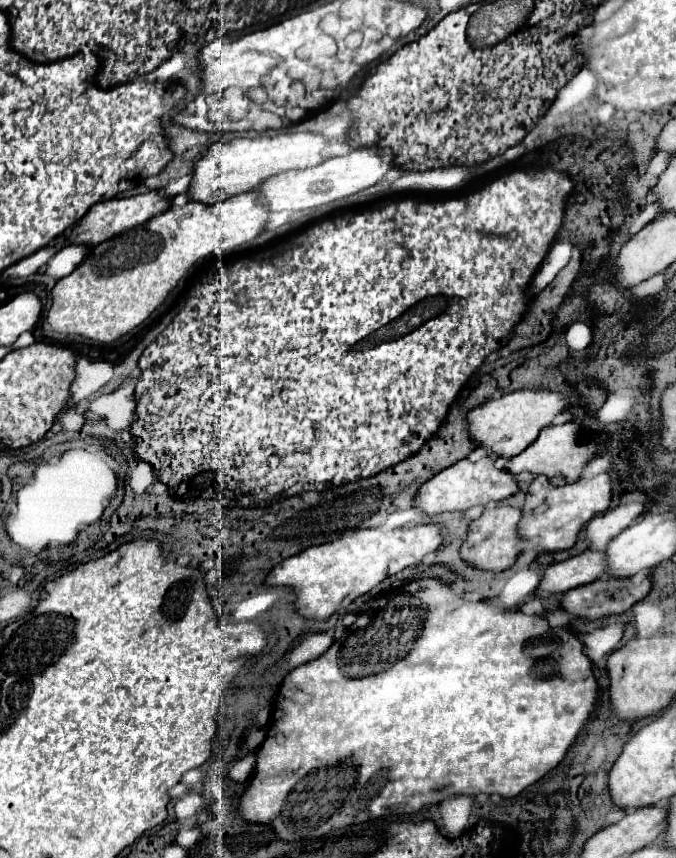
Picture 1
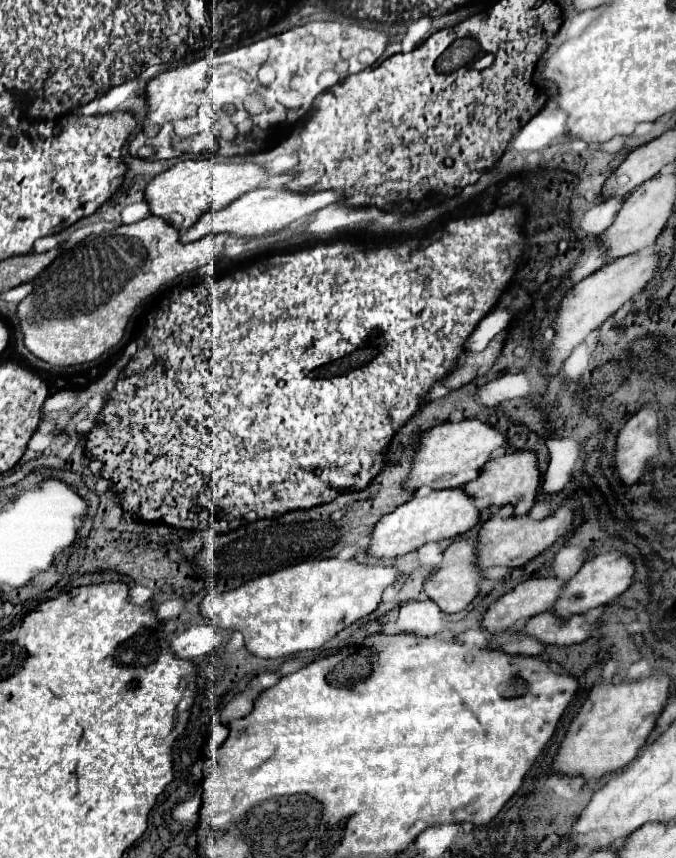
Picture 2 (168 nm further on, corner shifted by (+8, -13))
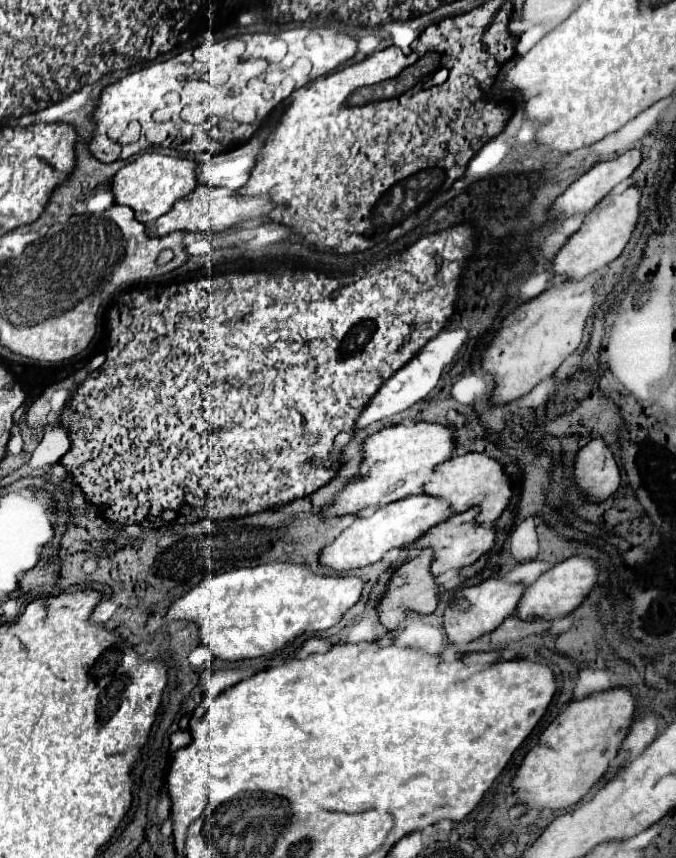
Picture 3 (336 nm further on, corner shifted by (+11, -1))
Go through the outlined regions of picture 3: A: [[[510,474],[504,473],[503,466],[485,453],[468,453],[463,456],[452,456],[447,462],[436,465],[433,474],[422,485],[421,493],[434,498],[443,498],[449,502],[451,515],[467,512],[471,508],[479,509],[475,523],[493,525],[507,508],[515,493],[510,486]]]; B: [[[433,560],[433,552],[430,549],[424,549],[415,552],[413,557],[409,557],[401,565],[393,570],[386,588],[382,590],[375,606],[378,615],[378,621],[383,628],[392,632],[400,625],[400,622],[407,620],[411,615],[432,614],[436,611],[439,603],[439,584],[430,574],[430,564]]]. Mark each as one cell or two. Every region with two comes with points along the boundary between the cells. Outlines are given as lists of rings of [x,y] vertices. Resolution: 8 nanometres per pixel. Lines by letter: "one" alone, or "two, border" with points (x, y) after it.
A: one
B: one

